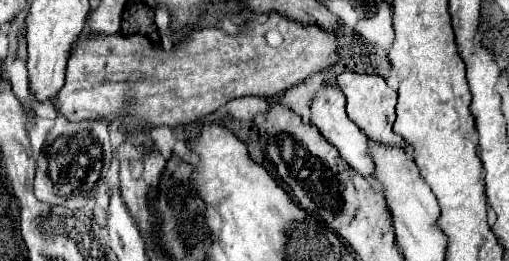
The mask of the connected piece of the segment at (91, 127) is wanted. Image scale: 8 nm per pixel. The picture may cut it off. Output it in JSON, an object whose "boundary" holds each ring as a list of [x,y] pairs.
{"boundary":[[[57,115],[53,129],[47,135],[43,147],[47,159],[47,171],[39,171],[35,179],[35,197],[49,205],[65,203],[71,197],[89,197],[95,183],[101,179],[105,161],[111,159],[111,141],[109,141],[109,121],[107,119],[89,119],[71,123],[63,115]]]}

